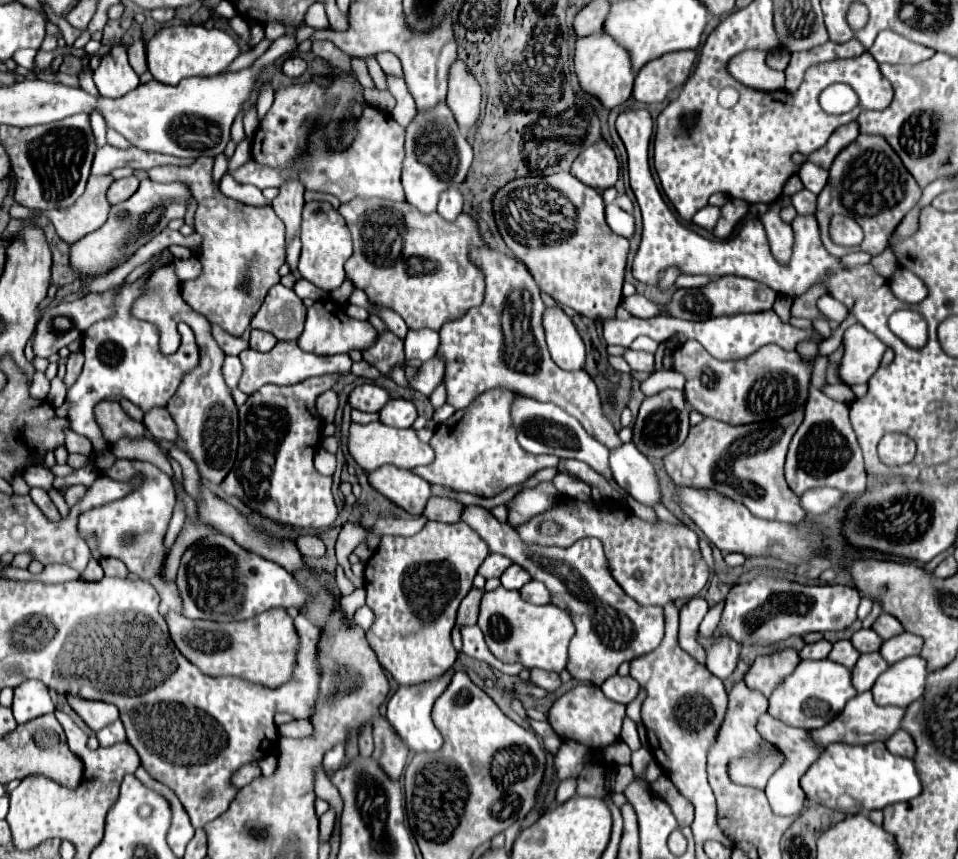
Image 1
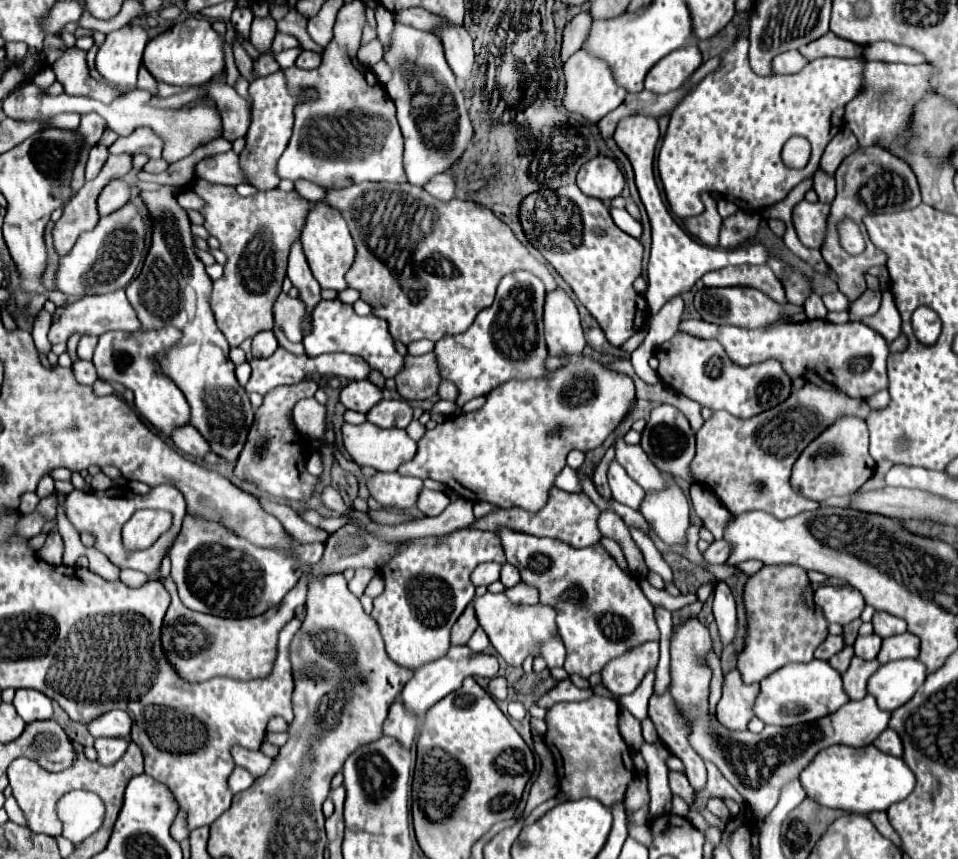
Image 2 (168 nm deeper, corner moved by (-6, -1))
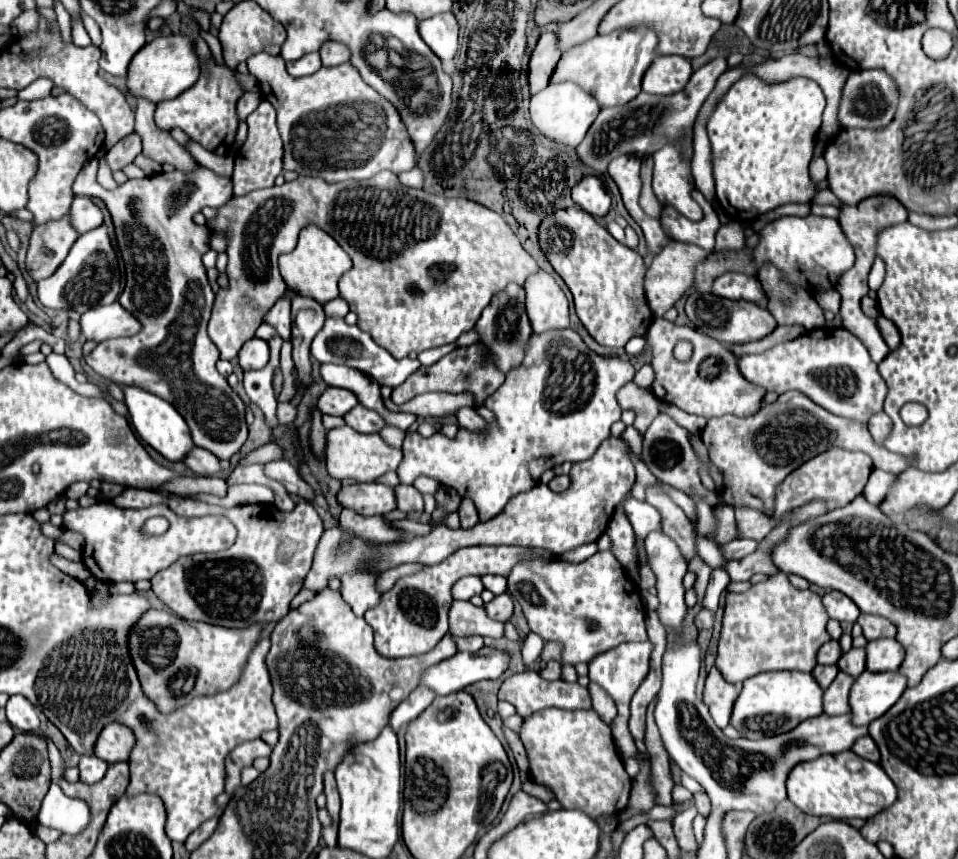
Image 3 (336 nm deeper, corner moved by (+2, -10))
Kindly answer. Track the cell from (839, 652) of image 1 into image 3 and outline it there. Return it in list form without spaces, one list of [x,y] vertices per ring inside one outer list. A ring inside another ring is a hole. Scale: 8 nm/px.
[[[815,666],[811,674],[813,674],[813,678],[817,680],[817,684],[825,690],[825,688],[835,680],[837,672],[839,672],[839,670],[837,670],[835,666]]]

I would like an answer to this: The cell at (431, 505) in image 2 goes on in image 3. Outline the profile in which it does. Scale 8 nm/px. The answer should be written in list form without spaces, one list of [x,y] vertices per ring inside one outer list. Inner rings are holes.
[[[397,484],[393,490],[397,490],[397,508],[401,512],[415,512],[421,514],[423,512],[423,496],[419,490],[415,490],[409,484]]]

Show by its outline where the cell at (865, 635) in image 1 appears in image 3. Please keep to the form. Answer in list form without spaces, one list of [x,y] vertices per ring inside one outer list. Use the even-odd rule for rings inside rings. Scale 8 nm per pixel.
[[[851,648],[849,652],[845,652],[839,662],[837,668],[853,678],[857,678],[863,670],[865,670],[865,650],[863,648]]]

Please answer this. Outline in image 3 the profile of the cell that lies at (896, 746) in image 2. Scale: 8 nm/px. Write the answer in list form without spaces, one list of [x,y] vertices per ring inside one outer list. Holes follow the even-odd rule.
[[[863,736],[861,740],[857,740],[857,744],[853,744],[851,750],[853,750],[857,756],[865,758],[865,760],[879,762],[879,750],[877,750],[875,742],[873,742],[869,736]]]

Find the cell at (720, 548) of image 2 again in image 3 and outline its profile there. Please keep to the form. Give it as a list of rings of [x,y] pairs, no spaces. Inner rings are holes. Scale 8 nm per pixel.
[[[739,538],[733,540],[729,544],[723,544],[723,554],[727,560],[737,560],[737,558],[745,558],[747,554],[757,550],[757,542],[749,540],[749,538]]]

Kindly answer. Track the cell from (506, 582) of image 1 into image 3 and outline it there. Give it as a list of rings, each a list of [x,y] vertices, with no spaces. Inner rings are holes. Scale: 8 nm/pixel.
[[[483,576],[481,582],[485,590],[491,590],[493,594],[503,594],[507,590],[507,580],[503,576]]]

